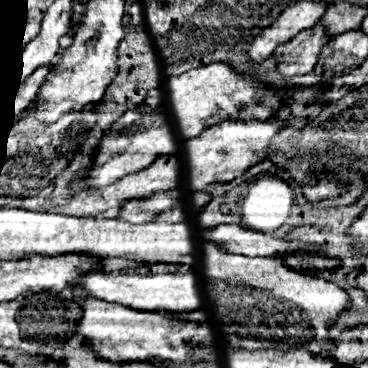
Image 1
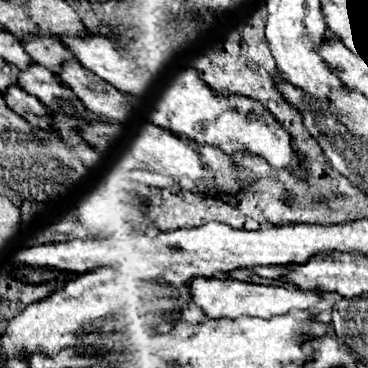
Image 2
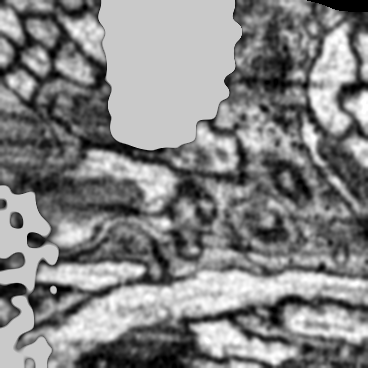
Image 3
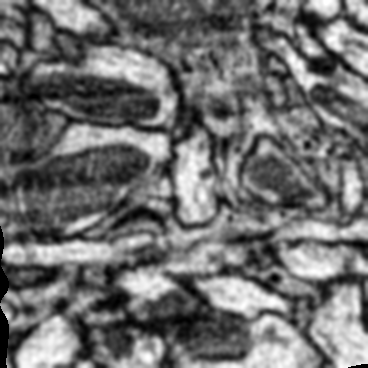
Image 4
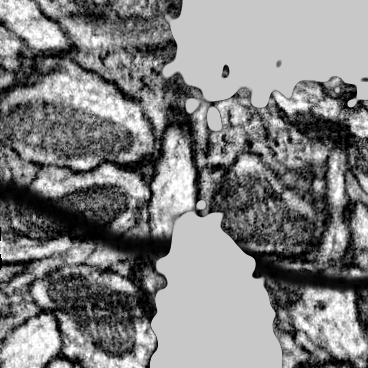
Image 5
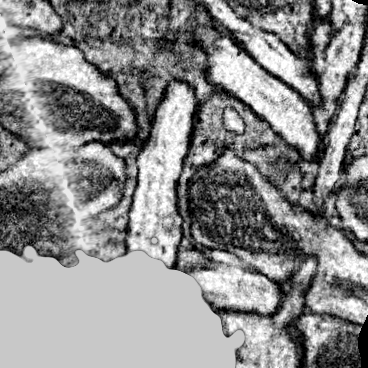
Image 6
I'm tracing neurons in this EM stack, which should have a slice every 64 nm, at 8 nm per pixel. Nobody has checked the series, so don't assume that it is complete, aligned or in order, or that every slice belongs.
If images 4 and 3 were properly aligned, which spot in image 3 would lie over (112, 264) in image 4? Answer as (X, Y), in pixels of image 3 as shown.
(94, 290)

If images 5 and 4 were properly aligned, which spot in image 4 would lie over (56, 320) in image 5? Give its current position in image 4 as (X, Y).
(60, 328)

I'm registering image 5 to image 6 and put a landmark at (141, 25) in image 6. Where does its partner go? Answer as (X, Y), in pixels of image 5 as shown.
(132, 31)

